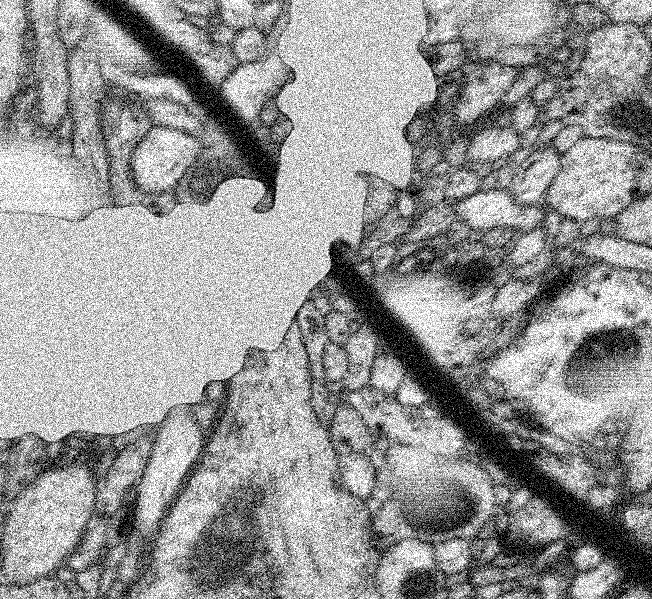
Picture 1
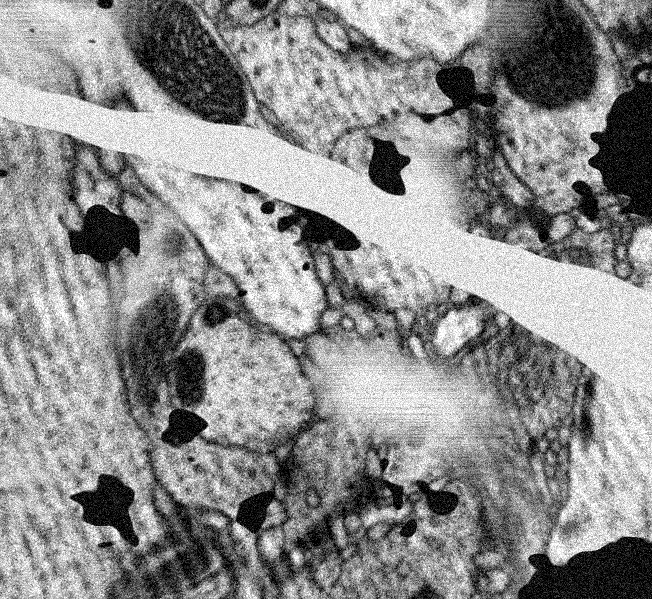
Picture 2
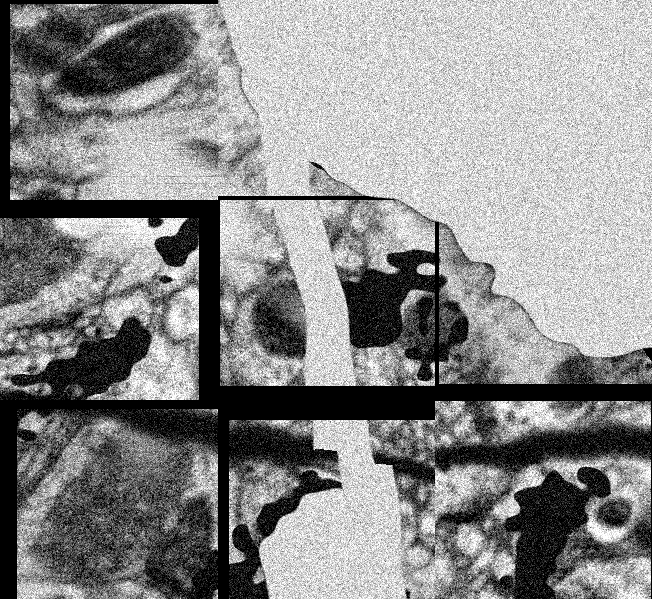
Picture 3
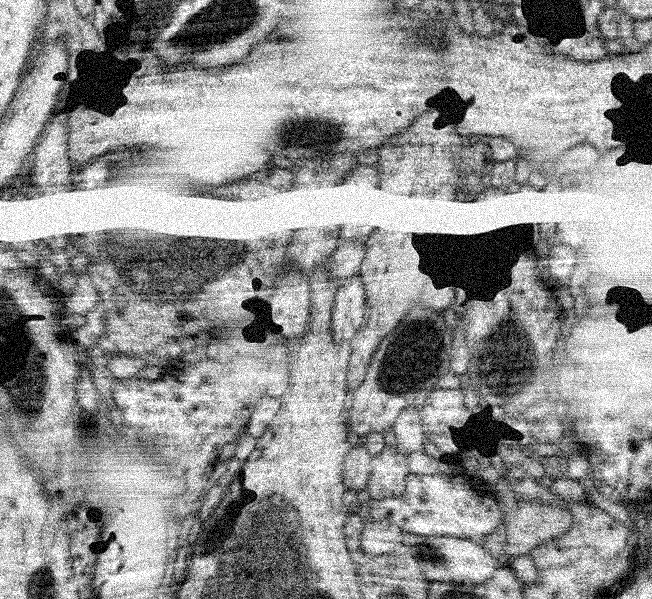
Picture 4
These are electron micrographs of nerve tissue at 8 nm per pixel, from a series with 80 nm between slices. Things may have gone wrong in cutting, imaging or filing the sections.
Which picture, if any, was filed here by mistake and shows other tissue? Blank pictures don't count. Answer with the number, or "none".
2

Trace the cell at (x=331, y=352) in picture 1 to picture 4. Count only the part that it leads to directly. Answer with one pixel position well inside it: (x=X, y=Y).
(x=358, y=462)

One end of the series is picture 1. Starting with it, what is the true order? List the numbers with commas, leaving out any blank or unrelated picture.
1, 3, 4

